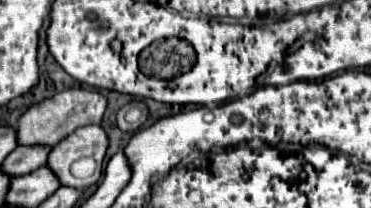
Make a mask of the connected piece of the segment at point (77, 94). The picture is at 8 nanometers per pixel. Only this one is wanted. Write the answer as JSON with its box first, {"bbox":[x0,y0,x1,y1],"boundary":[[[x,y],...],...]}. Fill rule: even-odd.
{"bbox":[18,87,108,147],"boundary":[[[80,87],[60,91],[54,97],[42,99],[40,103],[32,105],[18,119],[18,143],[22,143],[22,145],[46,143],[46,145],[54,147],[64,137],[68,137],[74,129],[78,129],[82,125],[90,125],[90,123],[100,123],[104,111],[106,111],[106,105],[108,105],[108,97],[102,95],[100,91],[80,89]]]}

